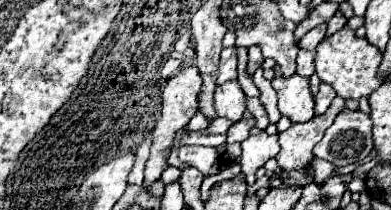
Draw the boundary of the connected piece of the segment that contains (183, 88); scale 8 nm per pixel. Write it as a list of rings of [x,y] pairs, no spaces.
[[[184,65],[180,69],[178,75],[170,77],[162,89],[162,99],[164,99],[164,107],[162,107],[162,117],[154,127],[152,133],[152,147],[150,147],[150,159],[146,163],[146,177],[144,177],[144,187],[150,187],[164,171],[164,167],[168,165],[168,153],[170,147],[174,143],[176,131],[182,129],[184,125],[190,123],[192,115],[198,111],[198,89],[202,85],[202,77],[198,73],[198,69],[194,65]]]

